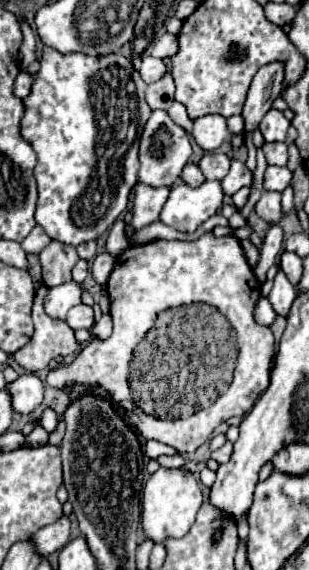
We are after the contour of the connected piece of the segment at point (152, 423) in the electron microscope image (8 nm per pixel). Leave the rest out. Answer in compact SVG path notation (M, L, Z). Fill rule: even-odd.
M206 233L196 241L158 239L144 245L132 245L116 257L116 267L108 279L108 297L110 315L114 319L112 335L104 341L92 339L70 365L58 365L50 369L46 383L56 389L66 389L68 385L102 387L110 395L112 403L124 407L130 423L144 439L156 439L176 447L180 453L190 453L208 441L220 423L234 415L244 417L250 413L256 399L270 385L274 335L270 327L258 325L254 321L254 307L260 299L260 283L246 261L240 239L234 235L214 237L212 233ZM184 303L210 303L218 307L218 311L222 311L222 315L226 315L226 319L230 319L232 327L236 329L240 355L228 391L208 409L196 411L190 415L190 419L160 421L130 403L128 363L132 359L132 349L150 331L156 315L164 309L180 307Z

